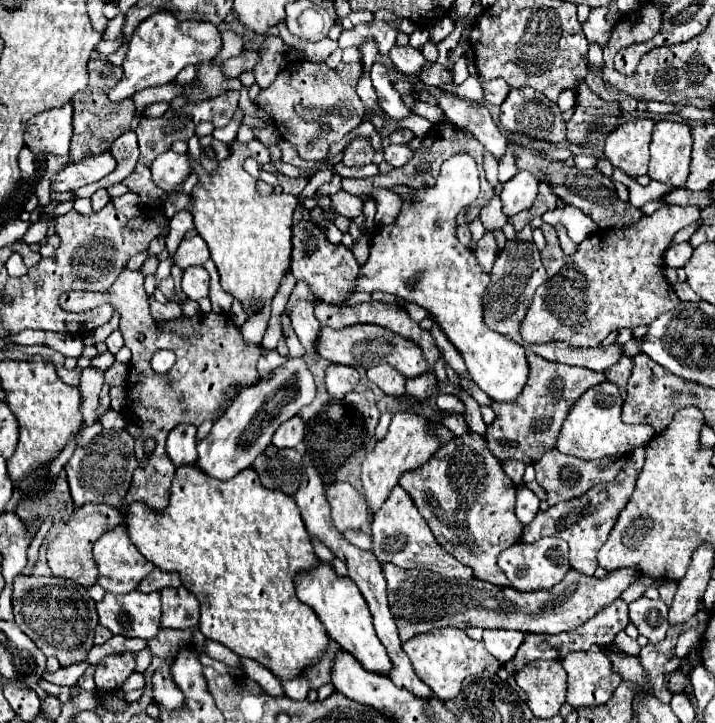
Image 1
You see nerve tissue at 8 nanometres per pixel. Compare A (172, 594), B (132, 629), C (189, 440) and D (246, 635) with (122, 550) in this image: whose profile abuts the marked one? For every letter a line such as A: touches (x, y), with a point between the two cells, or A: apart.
A: apart
B: touches (122, 594)
C: apart
D: touches (137, 547)

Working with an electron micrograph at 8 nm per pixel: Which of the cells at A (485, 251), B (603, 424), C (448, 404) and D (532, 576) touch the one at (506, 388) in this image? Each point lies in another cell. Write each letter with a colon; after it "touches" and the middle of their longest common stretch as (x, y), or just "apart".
A: touches (478, 261)
B: apart
C: apart
D: apart

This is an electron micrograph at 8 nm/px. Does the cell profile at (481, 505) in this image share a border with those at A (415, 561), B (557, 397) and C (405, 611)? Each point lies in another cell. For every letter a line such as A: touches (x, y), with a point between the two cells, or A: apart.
A: touches (433, 533)
B: touches (490, 450)
C: touches (490, 582)

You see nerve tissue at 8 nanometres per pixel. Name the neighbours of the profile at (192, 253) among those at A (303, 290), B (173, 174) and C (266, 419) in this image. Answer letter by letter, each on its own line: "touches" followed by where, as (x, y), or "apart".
A: apart
B: apart
C: apart

